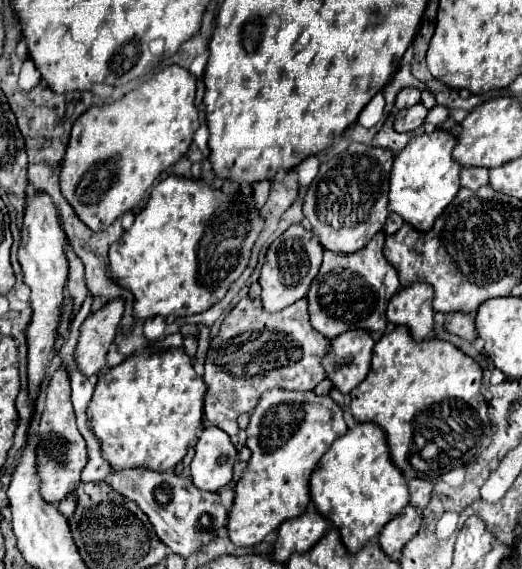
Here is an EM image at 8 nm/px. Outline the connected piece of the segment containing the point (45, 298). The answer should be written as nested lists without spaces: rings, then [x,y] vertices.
[[[44,191],[26,193],[18,261],[24,271],[24,283],[30,287],[30,305],[34,311],[32,321],[26,329],[26,335],[28,335],[28,383],[30,383],[30,395],[34,401],[36,401],[40,385],[44,381],[48,349],[56,341],[58,317],[60,317],[60,311],[64,305],[64,283],[68,277],[68,259],[64,253],[64,243],[66,243],[64,231],[60,227],[58,209],[54,207],[52,199]]]

